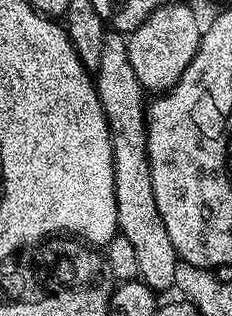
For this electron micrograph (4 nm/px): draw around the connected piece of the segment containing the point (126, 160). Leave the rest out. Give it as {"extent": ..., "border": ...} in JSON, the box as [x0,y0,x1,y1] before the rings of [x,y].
{"extent":[94,34,178,292],"border":[[[123,34],[106,35],[102,43],[101,61],[94,70],[94,82],[112,138],[113,187],[119,234],[126,236],[134,245],[142,282],[151,291],[171,292],[176,285],[174,273],[178,266],[178,256],[170,241],[170,233],[166,233],[166,225],[162,225],[158,205],[154,205],[154,189],[150,185],[148,164],[146,92],[138,81],[138,73],[134,73],[134,65],[130,65],[128,60],[128,41]]]}

